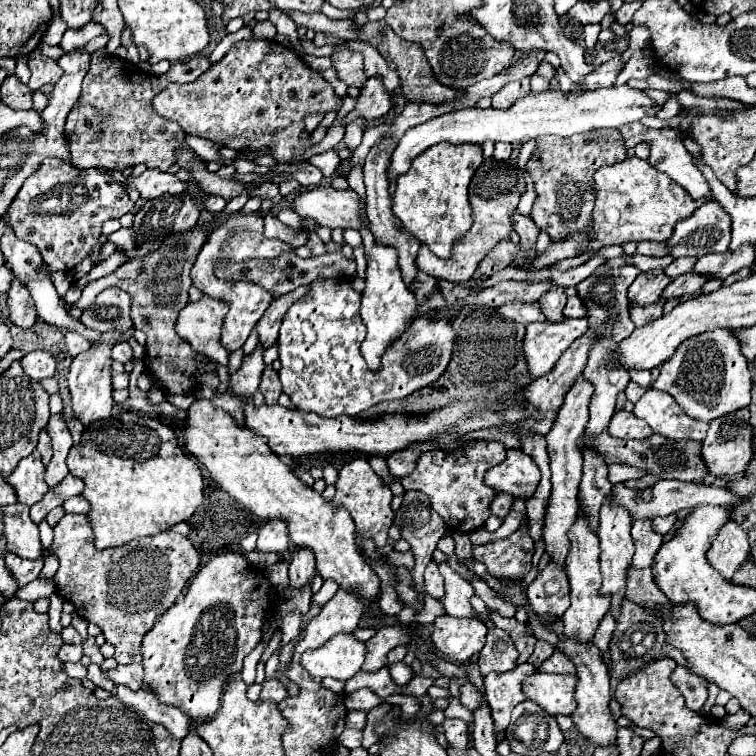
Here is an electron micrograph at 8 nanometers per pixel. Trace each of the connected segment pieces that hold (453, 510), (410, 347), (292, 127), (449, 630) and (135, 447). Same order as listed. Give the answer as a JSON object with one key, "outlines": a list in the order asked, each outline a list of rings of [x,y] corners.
{"outlines":[[[[499,441],[473,443],[465,453],[445,455],[441,451],[425,451],[417,459],[415,469],[401,479],[407,491],[421,491],[429,495],[431,507],[441,515],[451,533],[471,533],[479,529],[491,515],[489,505],[495,491],[483,483],[483,475],[507,457],[507,449]]],[[[315,279],[309,293],[295,301],[285,313],[279,329],[279,357],[283,393],[303,411],[315,411],[319,417],[357,415],[383,401],[403,399],[417,389],[435,383],[447,369],[455,331],[447,319],[415,317],[415,323],[403,331],[403,337],[391,343],[383,353],[379,371],[371,371],[361,357],[359,345],[365,339],[365,325],[359,317],[361,295],[353,291],[347,279]]],[[[243,39],[235,43],[229,53],[215,65],[209,67],[199,79],[187,85],[171,83],[153,99],[153,109],[171,121],[177,121],[187,135],[197,135],[211,139],[229,149],[251,149],[259,151],[263,145],[271,147],[271,155],[279,163],[289,163],[295,155],[301,155],[309,145],[309,133],[303,129],[303,119],[311,113],[329,113],[341,107],[341,99],[335,95],[329,81],[325,81],[317,71],[303,63],[303,59],[269,39]]],[[[441,615],[433,623],[431,639],[443,657],[453,663],[465,663],[481,651],[485,635],[487,627],[477,619]]],[[[125,411],[103,423],[91,423],[91,427],[85,427],[81,441],[71,447],[67,467],[73,477],[79,477],[85,483],[81,497],[91,505],[87,519],[95,531],[97,549],[117,547],[137,537],[167,531],[175,523],[187,521],[203,503],[203,477],[195,459],[179,447],[171,427],[147,415]]]]}

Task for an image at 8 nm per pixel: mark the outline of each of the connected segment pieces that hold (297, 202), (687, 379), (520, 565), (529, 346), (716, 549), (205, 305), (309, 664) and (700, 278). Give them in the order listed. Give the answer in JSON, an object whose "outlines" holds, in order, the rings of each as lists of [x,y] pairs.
{"outlines":[[[[319,185],[293,199],[291,209],[303,219],[313,219],[321,227],[361,229],[359,195],[351,189],[337,191],[329,185]]],[[[713,329],[683,341],[675,355],[665,361],[653,387],[669,393],[691,419],[705,423],[727,413],[735,413],[751,401],[751,375],[747,369],[747,359],[739,351],[735,333],[725,329]]],[[[521,527],[507,539],[473,547],[473,555],[477,561],[485,563],[487,573],[493,577],[525,577],[531,569],[533,539],[529,537],[527,527]]],[[[567,319],[563,323],[529,323],[525,335],[525,357],[529,373],[541,377],[549,373],[567,347],[587,331],[587,319]]],[[[727,521],[707,549],[707,561],[721,577],[731,581],[735,571],[743,565],[743,559],[749,559],[747,533],[735,521]]],[[[201,297],[195,303],[187,303],[177,317],[177,335],[185,339],[193,351],[205,353],[219,365],[227,365],[229,353],[219,343],[221,325],[227,315],[227,303],[211,297]]],[[[335,635],[323,647],[301,655],[301,665],[313,677],[333,677],[339,681],[351,679],[363,661],[365,645],[353,635]]],[[[687,271],[687,273],[679,275],[677,279],[673,279],[671,285],[665,287],[663,299],[665,299],[665,301],[671,299],[671,297],[681,297],[681,299],[685,299],[685,297],[697,293],[709,279],[711,279],[711,275],[699,275],[699,273],[695,273],[695,271]]]]}

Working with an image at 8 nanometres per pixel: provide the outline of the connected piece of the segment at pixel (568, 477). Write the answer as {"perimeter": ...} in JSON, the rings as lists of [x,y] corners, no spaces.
{"perimeter":[[[577,377],[573,387],[569,389],[569,393],[565,395],[565,403],[559,409],[559,417],[553,425],[553,429],[547,433],[547,453],[551,459],[551,503],[547,509],[547,517],[545,517],[545,549],[551,553],[551,561],[557,565],[565,565],[565,557],[569,553],[569,539],[567,539],[567,531],[575,521],[577,515],[577,493],[579,493],[579,481],[581,481],[581,465],[583,465],[583,455],[577,451],[577,439],[583,435],[587,419],[589,419],[589,407],[587,403],[591,401],[591,381]]]}

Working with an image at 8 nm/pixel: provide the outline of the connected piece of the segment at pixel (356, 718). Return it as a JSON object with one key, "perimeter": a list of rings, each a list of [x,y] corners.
{"perimeter":[[[349,711],[347,719],[345,719],[345,727],[363,731],[363,727],[365,727],[365,713],[363,711]]]}

